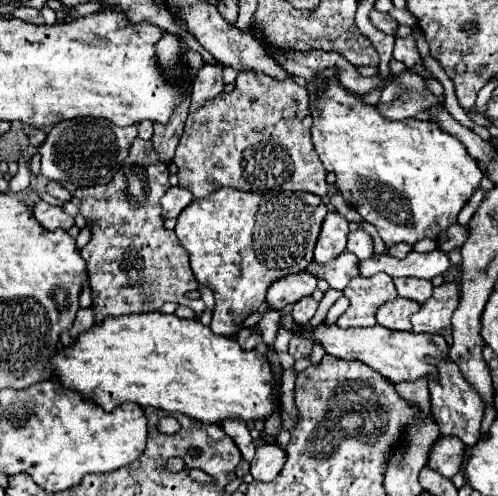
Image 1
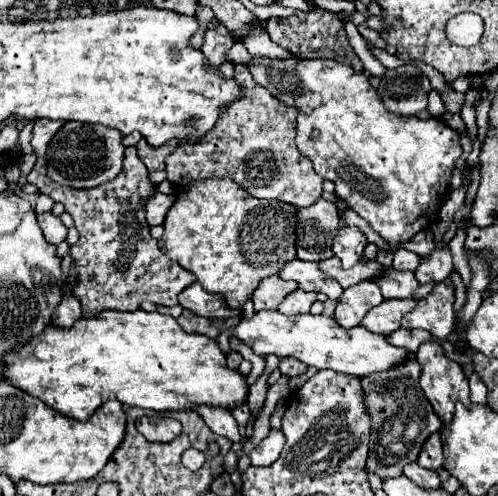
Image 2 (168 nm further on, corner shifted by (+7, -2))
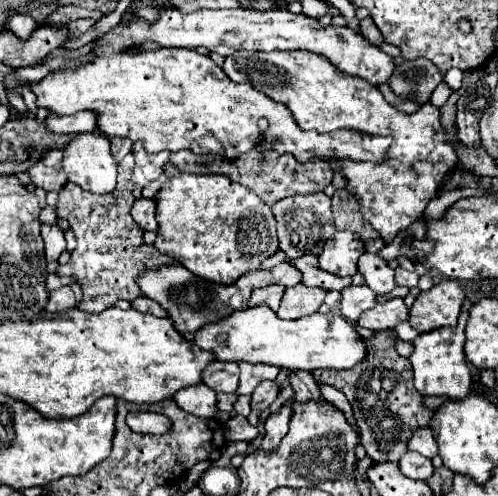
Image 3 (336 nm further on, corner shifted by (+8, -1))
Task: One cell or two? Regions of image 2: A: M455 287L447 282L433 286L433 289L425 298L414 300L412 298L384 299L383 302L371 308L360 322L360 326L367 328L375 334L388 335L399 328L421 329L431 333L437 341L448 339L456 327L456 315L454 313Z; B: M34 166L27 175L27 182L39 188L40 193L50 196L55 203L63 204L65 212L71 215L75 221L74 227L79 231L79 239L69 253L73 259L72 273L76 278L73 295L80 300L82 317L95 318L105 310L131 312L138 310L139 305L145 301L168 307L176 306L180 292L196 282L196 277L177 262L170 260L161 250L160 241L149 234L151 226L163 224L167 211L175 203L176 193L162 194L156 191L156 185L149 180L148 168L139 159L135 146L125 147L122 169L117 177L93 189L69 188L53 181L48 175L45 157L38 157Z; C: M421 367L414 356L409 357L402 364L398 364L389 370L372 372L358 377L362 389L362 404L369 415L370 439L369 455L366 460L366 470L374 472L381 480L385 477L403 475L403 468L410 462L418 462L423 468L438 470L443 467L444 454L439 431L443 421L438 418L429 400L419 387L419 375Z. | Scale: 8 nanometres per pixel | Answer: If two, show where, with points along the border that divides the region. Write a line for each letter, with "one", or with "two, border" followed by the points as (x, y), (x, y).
A: two, border (416, 300), (414, 307), (400, 320), (401, 327)
B: two, border (156, 191), (144, 202), (145, 219), (149, 227)
C: two, border (438, 431), (435, 431), (422, 444), (416, 460)

